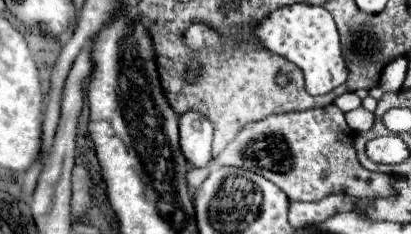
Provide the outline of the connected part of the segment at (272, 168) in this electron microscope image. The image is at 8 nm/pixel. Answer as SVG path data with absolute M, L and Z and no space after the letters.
M334 104L324 108L312 108L302 112L290 112L290 114L274 114L270 118L264 118L262 122L246 126L238 134L226 150L212 160L212 166L242 166L246 170L252 170L266 180L274 182L282 192L288 194L294 202L318 202L330 194L350 194L352 198L390 198L394 196L394 186L390 176L380 172L370 172L362 168L362 164L356 158L354 152L354 132L344 120L344 112L336 108Z

